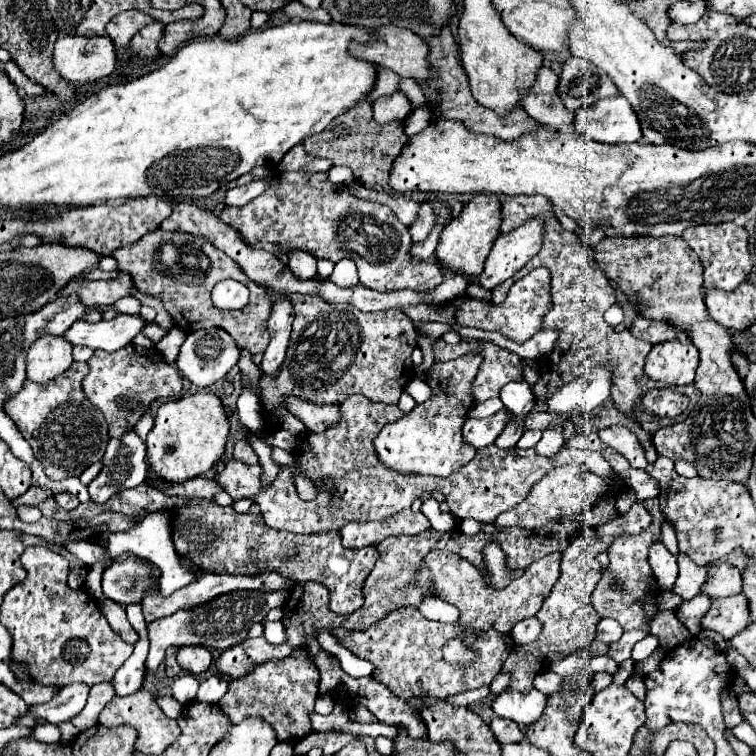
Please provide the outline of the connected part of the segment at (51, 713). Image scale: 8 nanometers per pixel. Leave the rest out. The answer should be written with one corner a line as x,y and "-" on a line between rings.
69,683
51,701
47,701
43,705
33,705
31,713
33,713
33,717
45,719
47,723
53,723
53,725
71,721
85,707
87,693
89,693
87,685

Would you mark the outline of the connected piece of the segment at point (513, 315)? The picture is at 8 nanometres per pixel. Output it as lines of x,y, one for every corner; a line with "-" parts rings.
537,267
512,285
507,293
507,299
501,305
493,305
493,303
485,303
485,301
477,301
477,299
461,295
461,297
445,303
441,309
433,309
429,305
411,305
411,307
405,307
403,313
413,323
441,321
447,325
465,325
465,327
477,327
477,329
487,329
487,331
501,331
505,337
509,337
517,343
523,343
527,339
531,339
537,331
541,331
543,315
551,307
549,281
551,281
549,269

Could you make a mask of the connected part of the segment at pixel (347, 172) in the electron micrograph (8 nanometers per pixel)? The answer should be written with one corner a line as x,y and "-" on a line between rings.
331,167
329,169
329,181
333,181
333,183
343,183
343,185
349,185
349,183
353,183
355,179
353,179
353,171
349,169
349,167

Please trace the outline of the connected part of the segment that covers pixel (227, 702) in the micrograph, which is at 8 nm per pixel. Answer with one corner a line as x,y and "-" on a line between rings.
285,657
279,661
265,661
249,671
249,675
235,679
229,683
229,691
221,697
219,705
231,723
239,723
241,717
255,715
265,719
277,731
279,741
297,743
301,741
309,729
309,711
313,711
313,703
319,695
319,671
311,665
309,659

